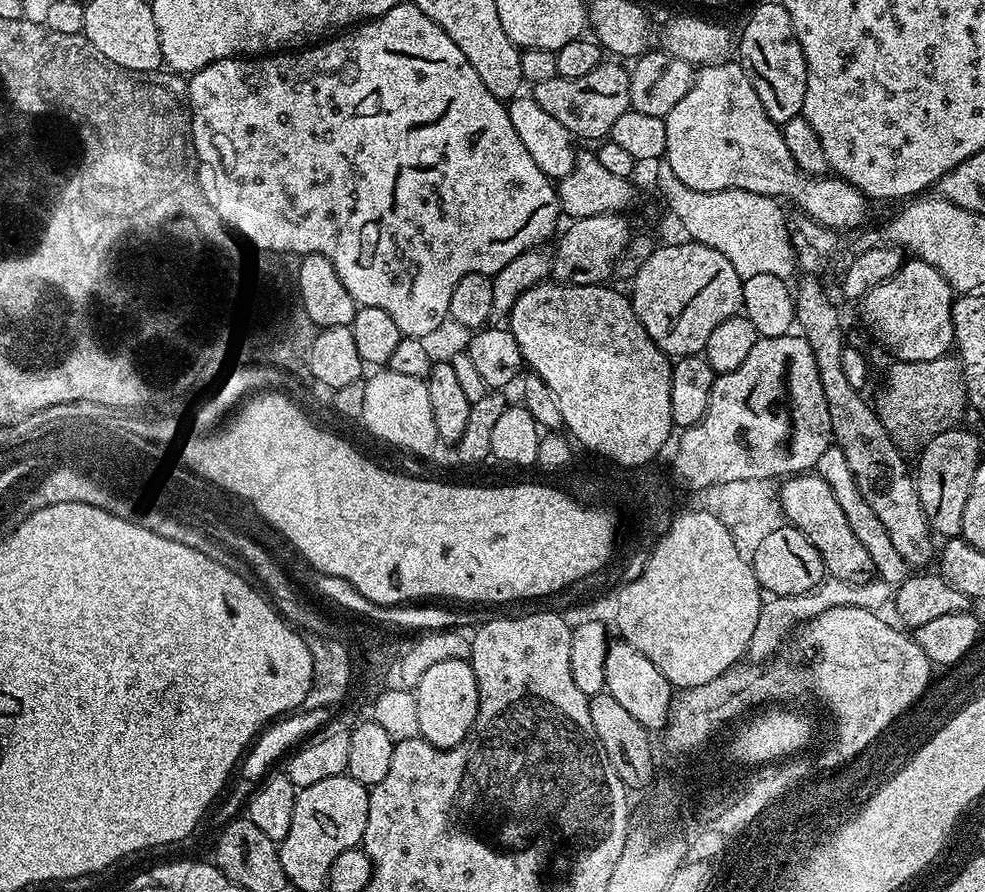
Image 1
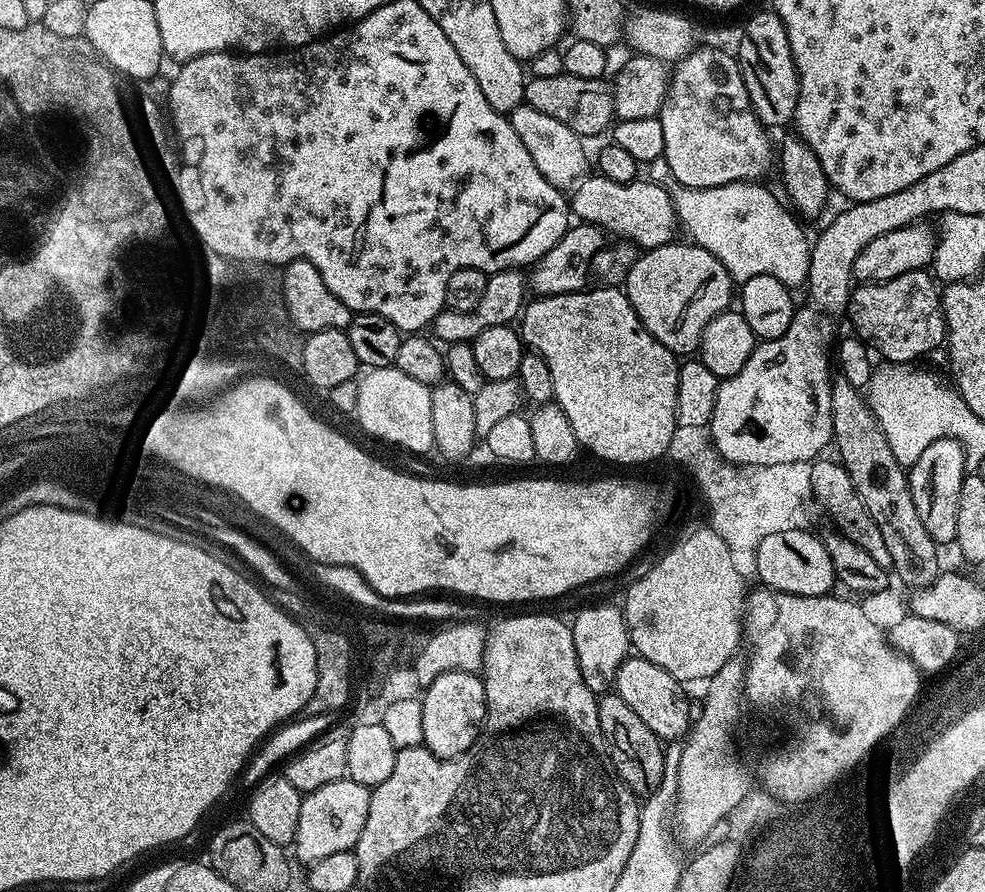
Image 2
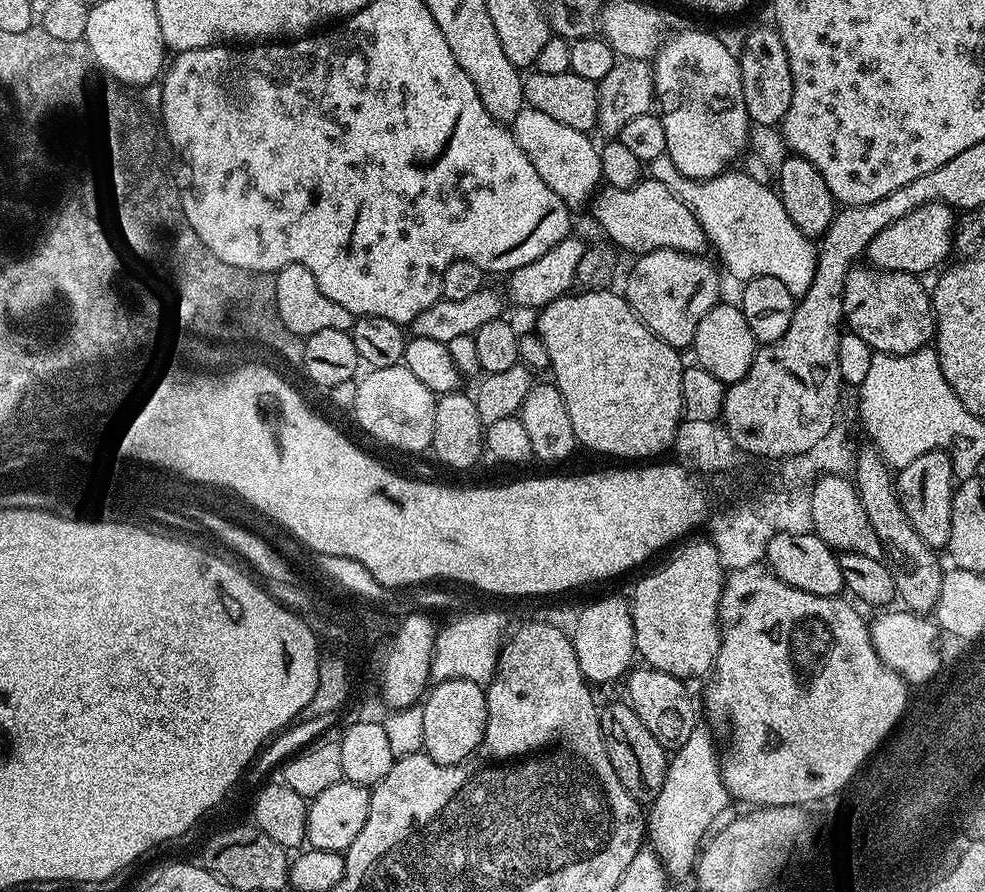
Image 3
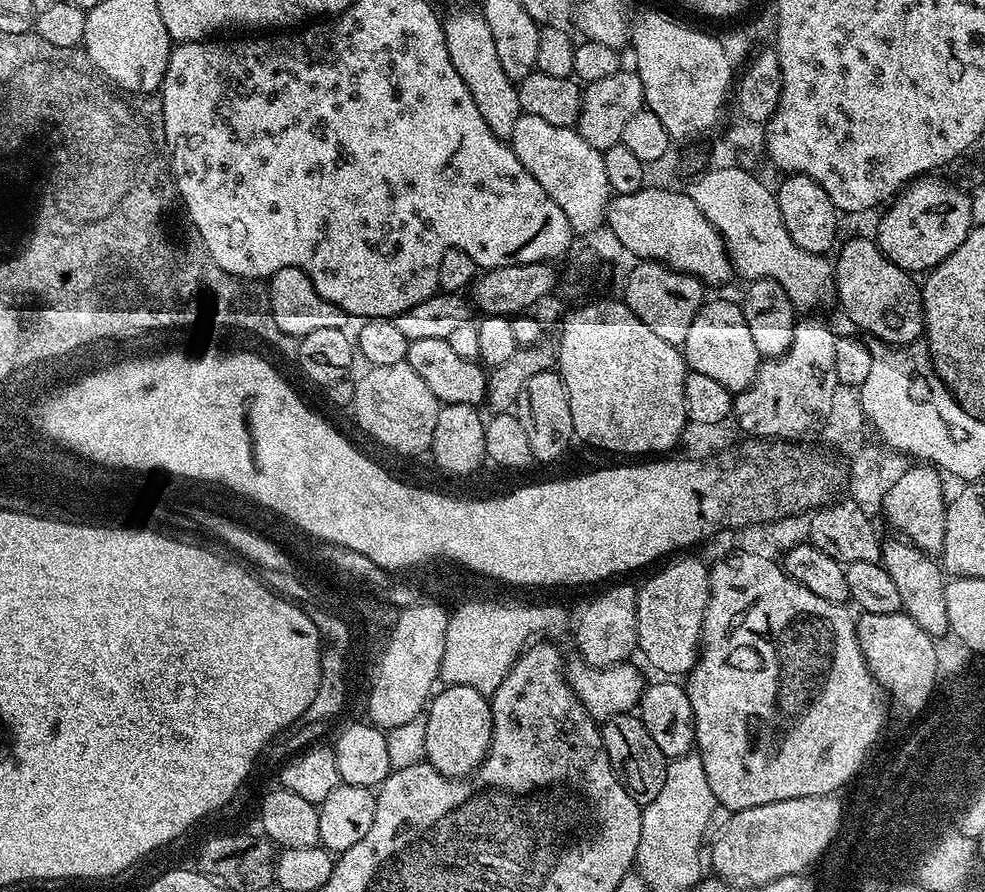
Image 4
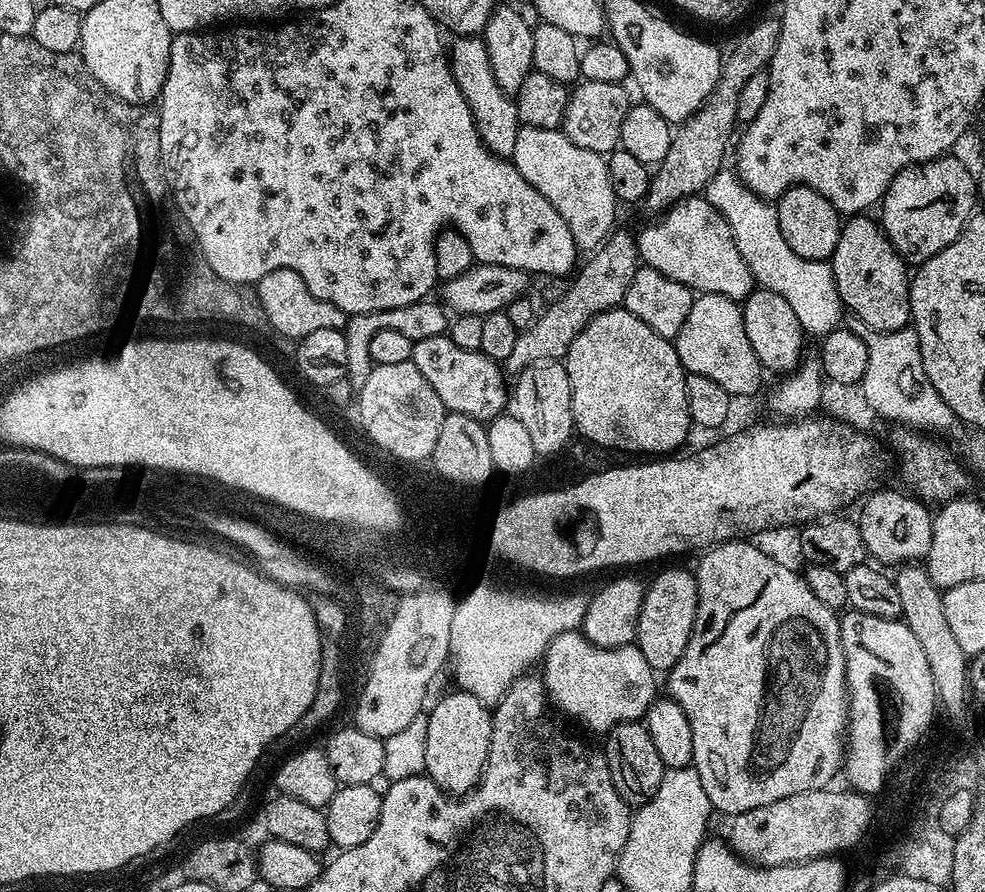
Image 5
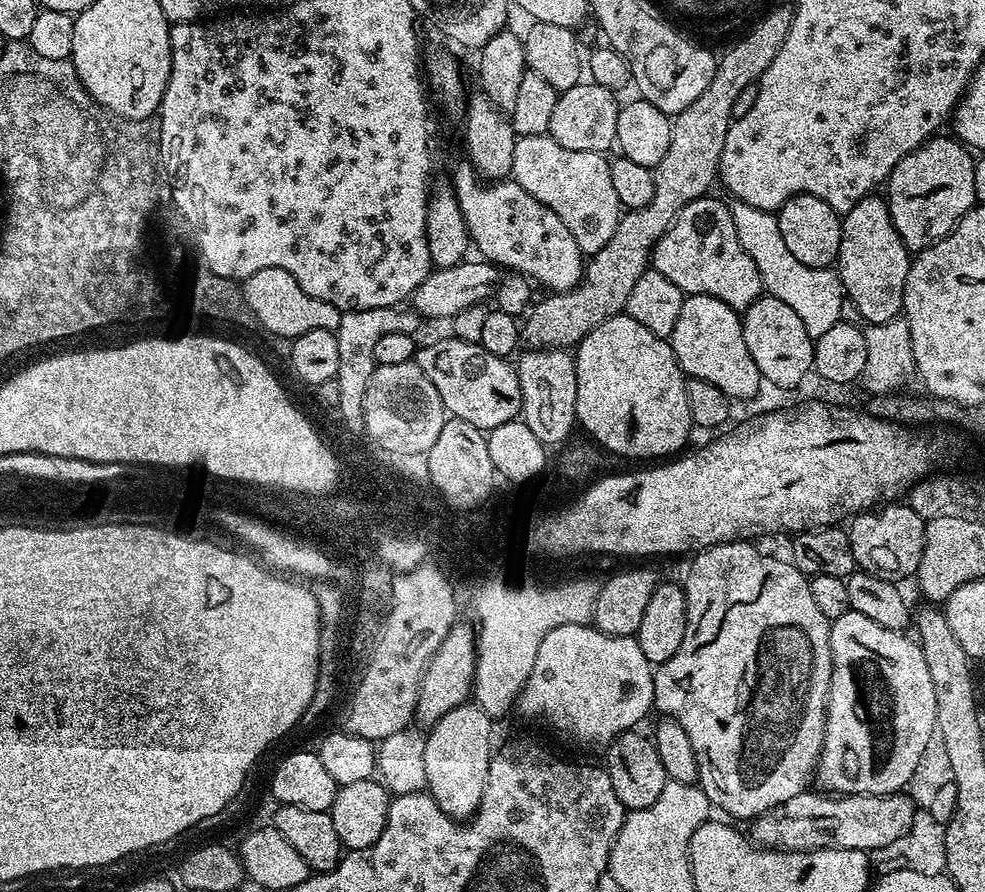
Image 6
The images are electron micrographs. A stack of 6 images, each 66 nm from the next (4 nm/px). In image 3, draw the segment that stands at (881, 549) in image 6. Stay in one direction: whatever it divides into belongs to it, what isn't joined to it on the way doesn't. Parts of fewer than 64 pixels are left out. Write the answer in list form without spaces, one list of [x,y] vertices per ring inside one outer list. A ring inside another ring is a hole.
[[[942,451],[922,454],[914,458],[910,466],[899,469],[894,483],[900,494],[902,506],[906,510],[906,518],[910,518],[914,530],[922,534],[922,542],[937,550],[947,549],[954,491],[952,457]]]

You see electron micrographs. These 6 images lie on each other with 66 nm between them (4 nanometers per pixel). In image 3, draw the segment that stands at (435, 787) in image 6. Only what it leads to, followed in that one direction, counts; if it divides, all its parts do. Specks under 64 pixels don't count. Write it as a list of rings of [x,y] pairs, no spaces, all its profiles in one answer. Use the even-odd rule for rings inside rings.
[[[441,680],[435,687],[422,700],[422,751],[442,766],[462,764],[474,755],[488,725],[488,698],[485,689],[465,680]]]

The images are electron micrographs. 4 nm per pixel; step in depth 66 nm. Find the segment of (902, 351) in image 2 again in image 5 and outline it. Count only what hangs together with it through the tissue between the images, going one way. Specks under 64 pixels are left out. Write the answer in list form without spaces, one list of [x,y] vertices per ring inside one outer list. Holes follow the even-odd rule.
[[[856,214],[843,221],[838,246],[830,261],[834,282],[838,286],[840,301],[849,313],[853,312],[859,323],[873,332],[893,332],[909,327],[910,310],[910,268],[903,257],[896,252],[883,228],[874,219]]]

